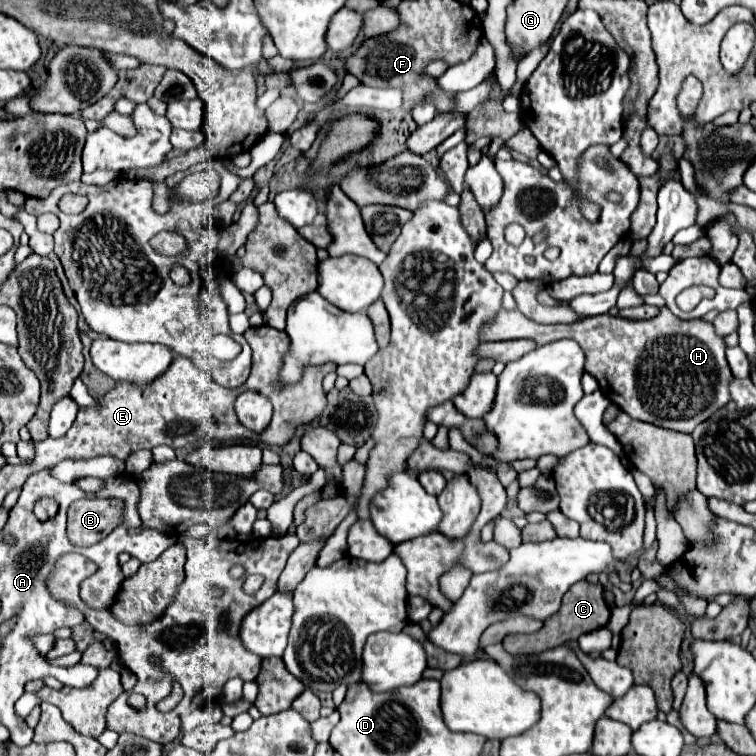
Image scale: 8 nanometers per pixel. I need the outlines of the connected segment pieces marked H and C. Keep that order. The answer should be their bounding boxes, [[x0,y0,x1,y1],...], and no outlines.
[[480,309,732,433],[502,579,610,655]]

